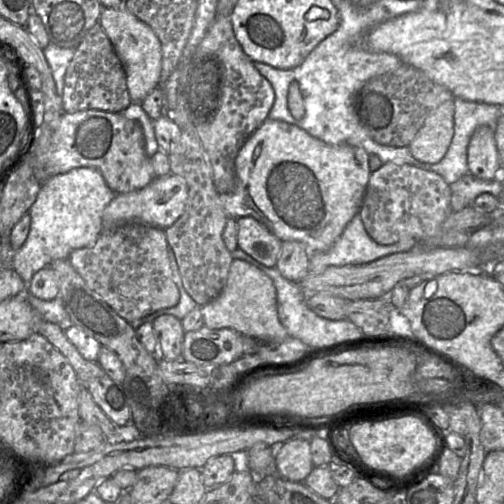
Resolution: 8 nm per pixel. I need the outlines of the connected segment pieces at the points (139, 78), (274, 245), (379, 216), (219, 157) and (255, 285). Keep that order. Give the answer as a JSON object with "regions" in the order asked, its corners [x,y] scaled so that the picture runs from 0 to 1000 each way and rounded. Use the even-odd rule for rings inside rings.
{"regions":[[[[246,14],[204,16],[196,44],[246,133],[260,200],[280,206],[298,183],[317,171],[321,93],[315,75],[296,50]]],[[[498,429],[470,433],[470,486],[528,530],[546,530],[560,478]]],[[[770,321],[736,341],[710,425],[732,468],[750,484],[778,486],[823,474],[829,484],[859,470],[895,423],[895,381],[879,353],[812,325]]],[[[429,20],[429,36],[407,73],[361,135],[353,157],[349,212],[337,218],[335,234],[347,240],[359,258],[385,260],[395,270],[421,329],[427,371],[437,385],[454,385],[466,377],[470,367],[466,315],[488,278],[532,234],[544,198],[542,171],[484,103],[466,71],[456,32],[431,32]]],[[[460,512],[446,569],[397,615],[405,647],[417,653],[456,651],[516,681],[554,681],[573,669],[552,629],[548,573],[540,556],[482,516]]]]}

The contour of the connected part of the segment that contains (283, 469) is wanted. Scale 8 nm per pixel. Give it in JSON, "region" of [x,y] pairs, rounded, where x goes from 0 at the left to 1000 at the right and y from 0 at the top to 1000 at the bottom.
{"region":[[[575,871],[548,893],[546,940],[587,958],[601,958],[621,931],[613,871]]]}

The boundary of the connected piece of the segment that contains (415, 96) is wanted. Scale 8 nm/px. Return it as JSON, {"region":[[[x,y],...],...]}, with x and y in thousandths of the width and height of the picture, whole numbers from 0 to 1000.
{"region":[[[798,125],[788,137],[740,153],[710,179],[702,196],[706,234],[750,286],[812,290],[847,232],[887,198],[903,196],[881,171],[859,163],[835,139]]]}

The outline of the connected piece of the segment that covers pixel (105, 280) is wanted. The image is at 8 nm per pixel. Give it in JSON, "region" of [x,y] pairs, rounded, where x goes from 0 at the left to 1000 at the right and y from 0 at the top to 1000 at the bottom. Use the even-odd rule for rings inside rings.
{"region":[[[252,442],[204,456],[185,490],[147,496],[133,516],[175,569],[258,641],[355,599],[357,581],[341,554],[333,486],[325,454]]]}

